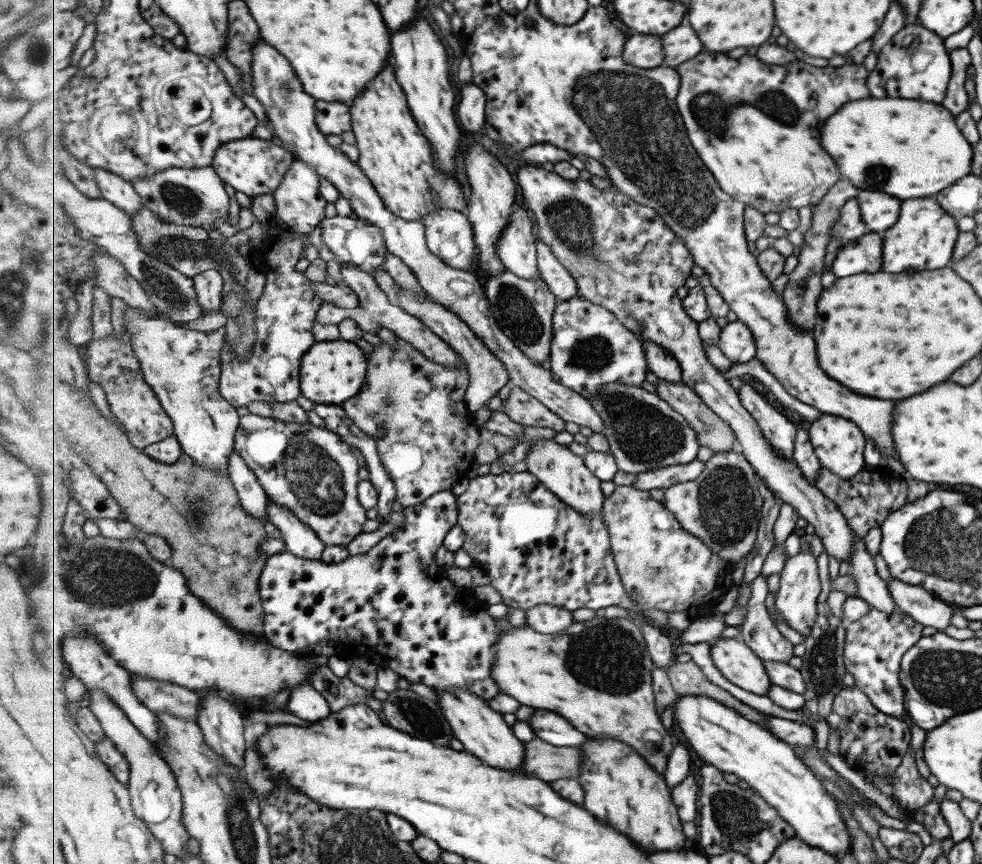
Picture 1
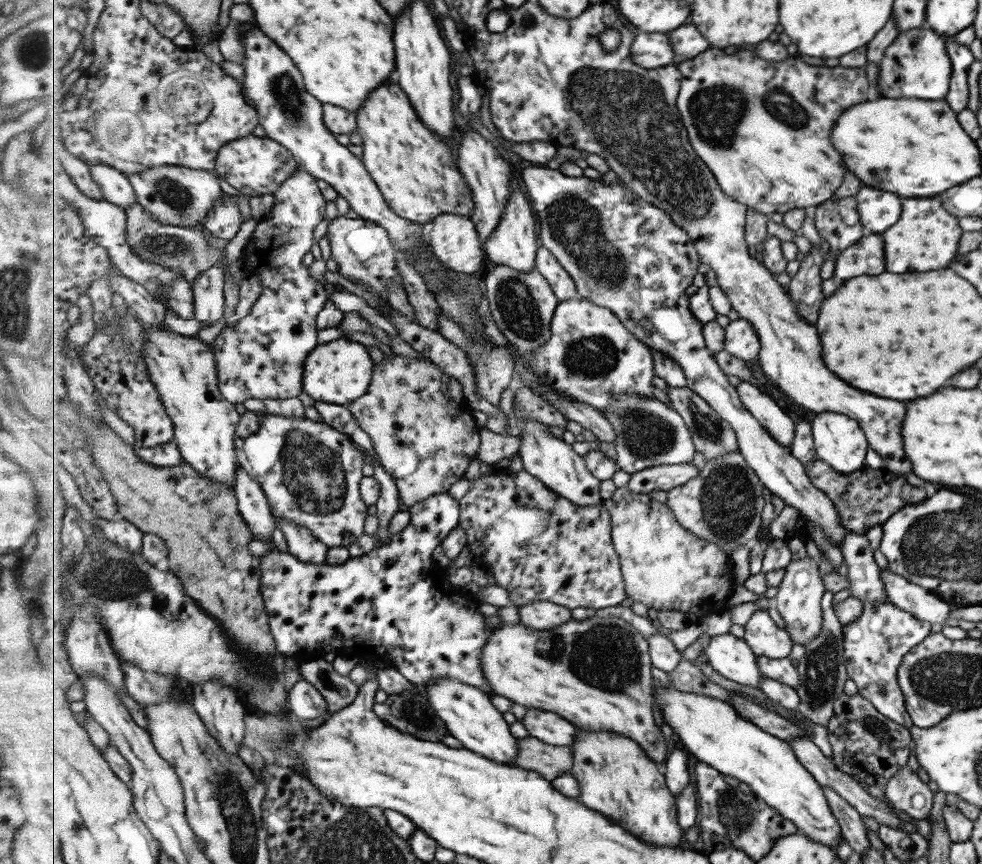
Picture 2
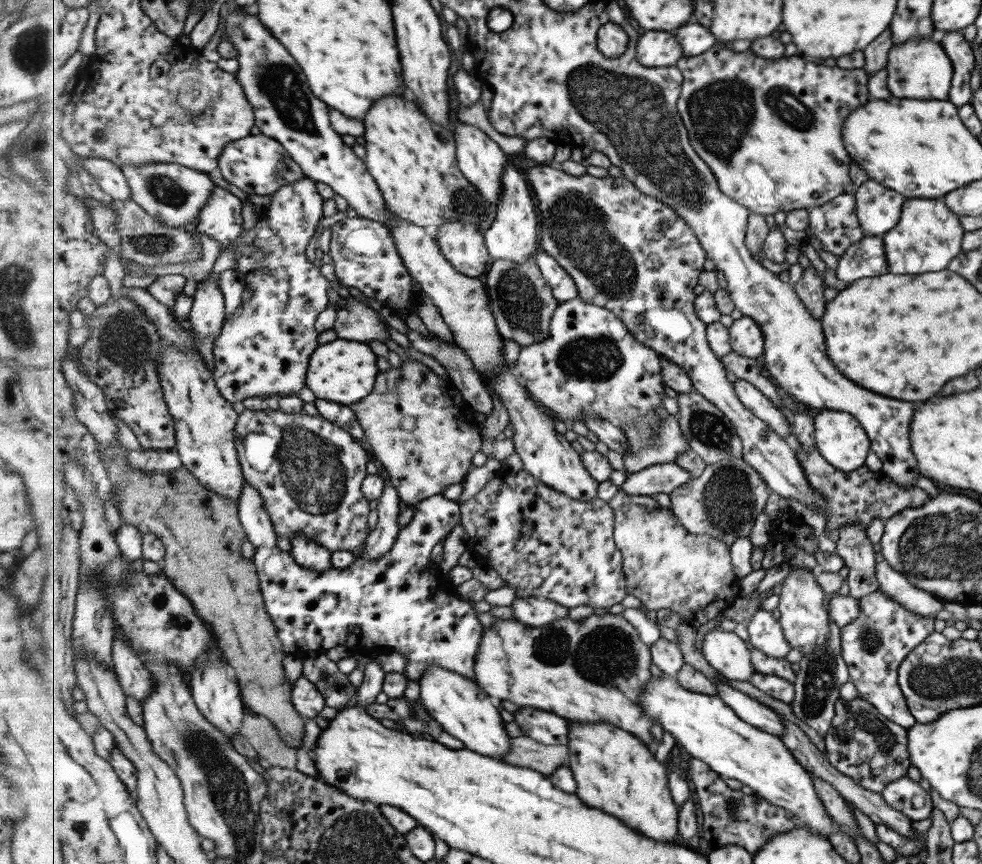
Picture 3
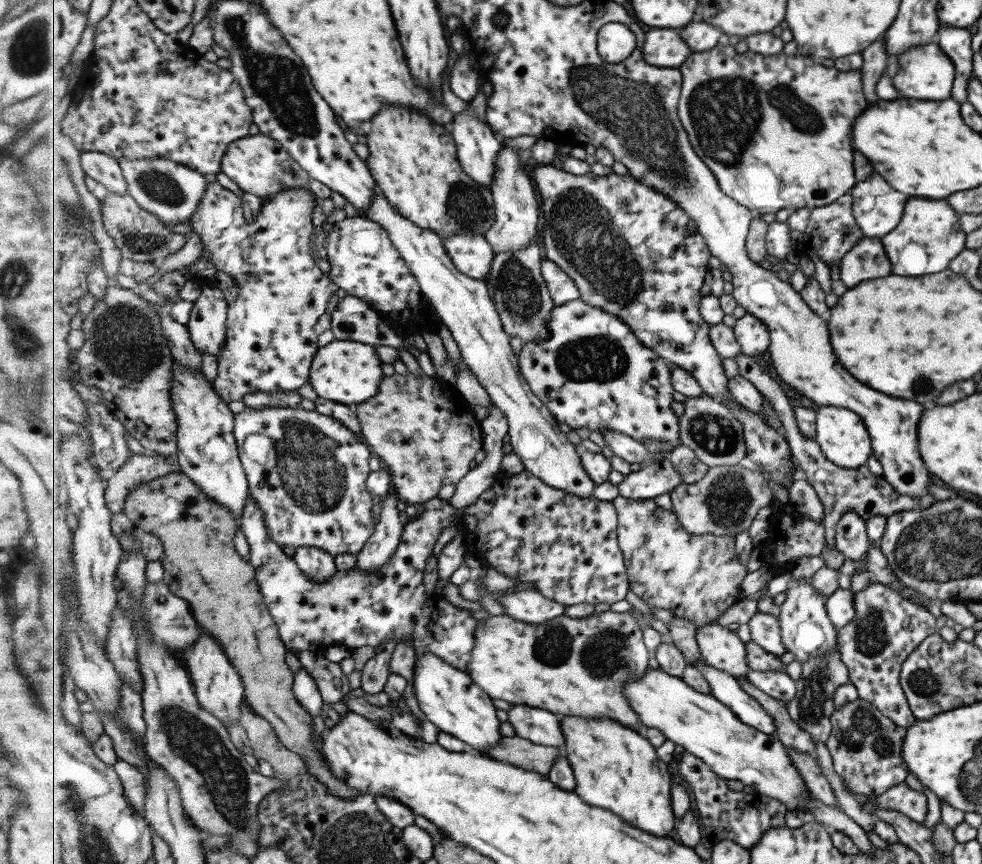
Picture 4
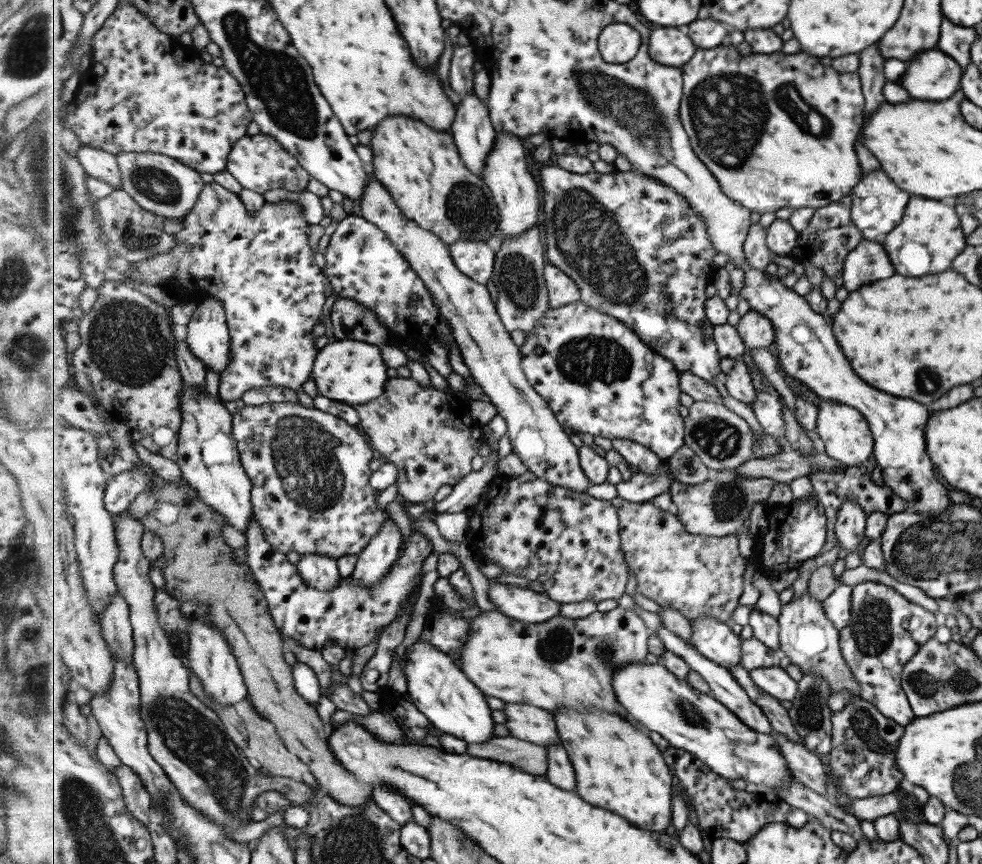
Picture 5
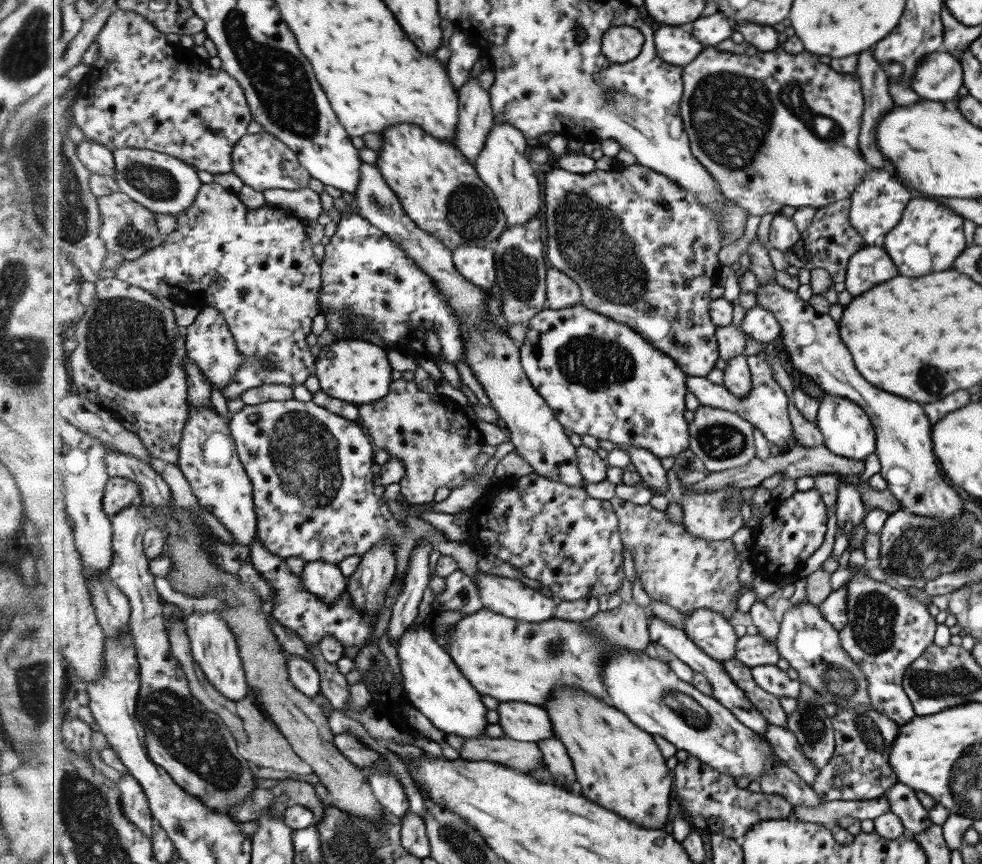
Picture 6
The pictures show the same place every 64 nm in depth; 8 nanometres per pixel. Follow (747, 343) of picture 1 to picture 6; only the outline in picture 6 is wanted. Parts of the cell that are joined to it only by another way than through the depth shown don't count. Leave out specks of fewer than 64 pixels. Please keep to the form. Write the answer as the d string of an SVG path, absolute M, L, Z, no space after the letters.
M760 304L746 312L741 326L748 338L763 344L773 343L783 334L783 328L781 328L782 325L778 318Z

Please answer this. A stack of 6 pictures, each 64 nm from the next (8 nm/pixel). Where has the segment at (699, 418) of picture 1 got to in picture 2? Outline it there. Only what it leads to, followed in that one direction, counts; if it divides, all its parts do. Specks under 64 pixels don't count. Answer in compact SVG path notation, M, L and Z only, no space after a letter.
M667 385L666 394L672 404L672 408L680 412L685 419L687 428L692 432L694 445L697 446L697 450L704 452L707 460L723 458L723 456L727 456L726 454L739 451L738 436L731 423L725 420L697 392L694 392L690 387L673 388Z

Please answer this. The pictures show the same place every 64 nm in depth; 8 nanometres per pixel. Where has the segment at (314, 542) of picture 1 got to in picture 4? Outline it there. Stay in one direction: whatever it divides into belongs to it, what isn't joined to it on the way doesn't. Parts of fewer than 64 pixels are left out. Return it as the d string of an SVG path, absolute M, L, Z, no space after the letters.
M303 545L296 549L293 558L303 569L303 572L314 581L330 579L339 571L336 565L336 557L322 548L309 548Z

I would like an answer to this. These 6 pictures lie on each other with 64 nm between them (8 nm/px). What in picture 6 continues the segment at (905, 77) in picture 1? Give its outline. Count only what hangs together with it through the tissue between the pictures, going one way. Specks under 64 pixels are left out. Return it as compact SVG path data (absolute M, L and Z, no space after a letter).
M935 51L917 63L908 88L920 99L945 102L957 101L961 85L961 63L951 54Z

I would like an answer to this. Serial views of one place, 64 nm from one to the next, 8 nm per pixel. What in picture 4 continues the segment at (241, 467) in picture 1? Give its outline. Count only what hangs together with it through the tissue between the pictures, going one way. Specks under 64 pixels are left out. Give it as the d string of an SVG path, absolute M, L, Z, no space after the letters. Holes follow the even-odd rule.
M252 494L247 499L241 525L251 547L251 554L247 560L255 567L267 607L289 651L294 653L304 650L325 651L335 645L346 647L351 651L361 646L373 646L378 650L388 636L394 636L398 642L412 638L412 645L415 647L418 658L424 654L436 654L451 666L467 673L472 654L474 654L479 621L473 618L471 611L459 608L459 606L453 607L451 602L447 602L433 590L429 594L430 591L425 586L427 560L431 558L437 540L442 536L443 531L462 515L463 512L449 501L435 497L425 503L420 515L408 520L404 526L402 543L397 547L393 558L390 558L390 561L387 561L380 569L368 573L362 568L355 567L351 570L337 571L335 576L324 581L314 581L308 574L305 574L295 559L287 554L278 542L275 542L267 526L266 514ZM437 597L442 600L436 602L433 610L433 599Z

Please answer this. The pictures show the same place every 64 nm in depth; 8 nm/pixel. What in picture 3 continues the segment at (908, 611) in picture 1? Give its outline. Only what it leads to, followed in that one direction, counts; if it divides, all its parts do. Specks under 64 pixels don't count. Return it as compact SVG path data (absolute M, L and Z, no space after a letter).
M875 552L874 557L878 590L884 592L887 596L891 596L891 599L899 603L903 609L934 620L935 614L943 609L943 602L933 598L928 592L915 588L910 582L907 582L907 579L901 573L891 570L881 554Z

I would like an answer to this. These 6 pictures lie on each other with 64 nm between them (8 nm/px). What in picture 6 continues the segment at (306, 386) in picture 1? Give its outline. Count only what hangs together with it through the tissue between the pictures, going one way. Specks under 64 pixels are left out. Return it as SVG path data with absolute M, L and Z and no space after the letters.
M343 339L325 345L316 358L315 375L321 380L320 390L357 406L382 400L390 394L393 384L393 368L389 364L387 353L381 345L359 339Z

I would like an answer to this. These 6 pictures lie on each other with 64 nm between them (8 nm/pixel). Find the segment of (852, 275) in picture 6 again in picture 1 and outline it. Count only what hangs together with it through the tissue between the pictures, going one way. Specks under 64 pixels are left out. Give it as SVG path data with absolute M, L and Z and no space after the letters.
M862 234L841 245L830 265L837 278L859 272L877 272L881 268L881 238L877 234Z

